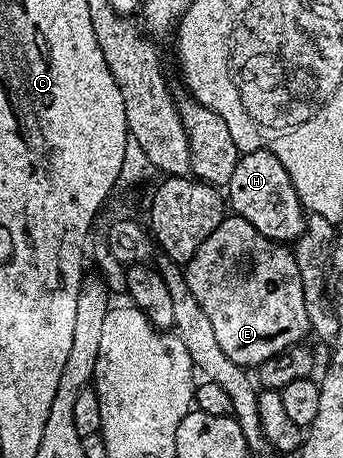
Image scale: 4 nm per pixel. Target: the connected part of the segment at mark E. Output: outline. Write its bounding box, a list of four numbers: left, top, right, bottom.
[186,215,312,370]

